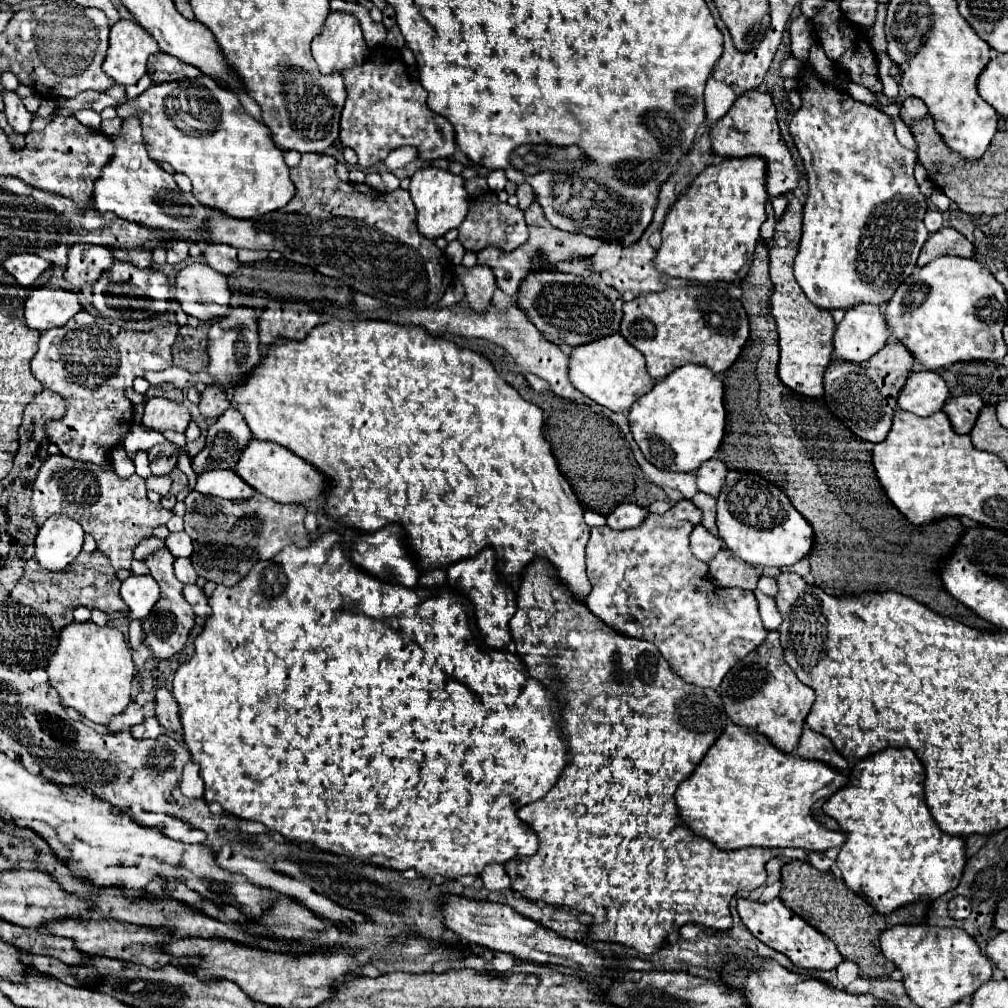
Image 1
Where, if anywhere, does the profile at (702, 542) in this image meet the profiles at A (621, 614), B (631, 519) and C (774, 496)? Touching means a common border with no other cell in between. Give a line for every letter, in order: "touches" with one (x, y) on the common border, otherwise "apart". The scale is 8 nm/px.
A: touches (690, 548)
B: apart
C: touches (721, 540)

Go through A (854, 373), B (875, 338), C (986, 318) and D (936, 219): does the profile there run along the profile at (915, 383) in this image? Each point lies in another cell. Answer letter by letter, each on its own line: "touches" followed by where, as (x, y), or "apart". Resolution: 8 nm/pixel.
A: touches (901, 391)
B: apart
C: touches (932, 370)
D: apart

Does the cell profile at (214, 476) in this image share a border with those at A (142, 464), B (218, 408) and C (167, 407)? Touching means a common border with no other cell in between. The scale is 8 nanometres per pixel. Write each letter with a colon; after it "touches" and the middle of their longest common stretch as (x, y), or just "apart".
A: apart
B: apart
C: apart

